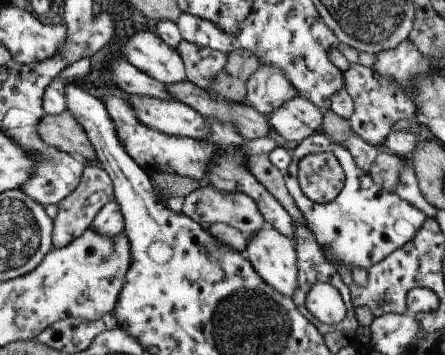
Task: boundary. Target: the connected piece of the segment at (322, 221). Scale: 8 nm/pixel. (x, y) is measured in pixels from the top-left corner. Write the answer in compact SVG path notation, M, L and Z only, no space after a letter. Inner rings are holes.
M317 131L301 143L292 145L292 162L284 173L287 189L295 200L306 225L318 241L326 258L335 264L343 264L349 269L368 270L396 249L409 243L419 231L427 216L399 194L383 190L368 173L363 173L355 163L351 152L343 145L335 143L325 131ZM319 152L335 154L344 169L346 182L341 193L326 204L311 201L303 192L298 180L298 165L303 157Z

